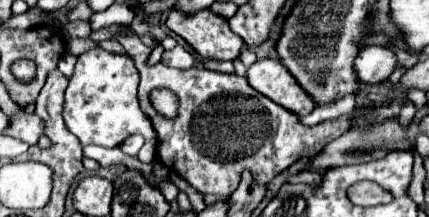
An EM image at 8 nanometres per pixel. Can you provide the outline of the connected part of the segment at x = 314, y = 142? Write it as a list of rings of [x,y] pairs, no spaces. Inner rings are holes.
[[[119,37],[119,43],[133,59],[141,77],[139,105],[157,133],[155,155],[159,163],[181,175],[203,195],[229,197],[239,187],[243,171],[251,171],[255,183],[267,185],[277,173],[285,171],[297,159],[317,155],[331,139],[337,139],[343,131],[351,129],[355,119],[369,115],[369,111],[353,111],[335,121],[305,127],[299,117],[257,93],[245,77],[235,73],[215,73],[203,67],[181,71],[163,63],[147,65],[151,49],[137,37]],[[155,87],[167,87],[179,95],[179,117],[165,119],[155,113],[149,101],[149,93]]]

